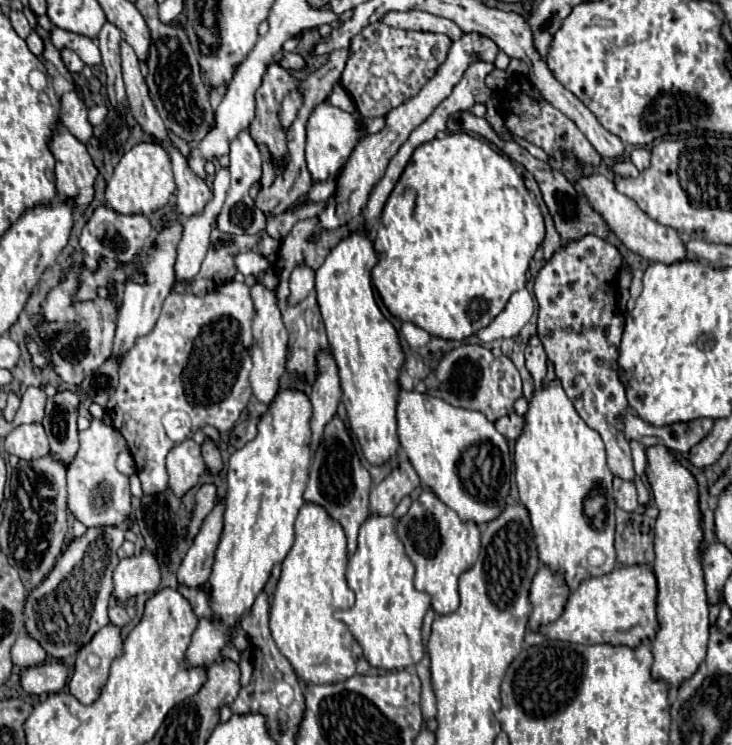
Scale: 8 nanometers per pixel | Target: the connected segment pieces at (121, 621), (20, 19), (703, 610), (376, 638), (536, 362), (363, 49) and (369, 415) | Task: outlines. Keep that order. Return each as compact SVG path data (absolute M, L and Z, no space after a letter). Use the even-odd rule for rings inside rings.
M112 605L112 607L108 609L108 617L110 617L110 621L112 621L114 625L118 625L118 627L124 627L124 625L130 621L130 617L126 615L126 611L124 611L122 605Z
M10 11L10 17L12 17L12 21L14 21L14 29L16 29L16 33L22 37L22 39L26 39L28 35L30 35L30 27L28 27L28 21L26 21L26 17L22 15L22 13L12 13Z
M652 445L646 449L646 477L654 503L658 507L656 517L656 539L654 551L656 559L652 571L658 583L658 631L652 641L652 677L664 679L670 687L678 687L680 681L696 673L700 661L704 661L708 645L708 595L700 559L702 543L702 513L698 507L698 483L696 477L678 463L674 453L664 445Z
M374 515L362 523L356 553L346 567L346 583L354 591L354 605L342 613L354 639L362 645L364 657L378 669L408 669L424 657L422 619L430 607L430 595L416 591L414 565L396 533L394 515Z
M538 335L530 337L526 345L526 369L530 371L536 385L540 385L546 377L546 351L538 339Z
M376 21L352 37L340 85L352 95L356 109L364 117L384 117L394 107L418 95L418 91L436 75L436 69L446 61L450 45L452 41L442 33L394 29Z
M352 231L336 247L330 249L324 263L316 271L316 291L322 319L328 333L330 351L340 371L344 405L348 421L356 433L364 457L372 465L388 463L398 449L396 435L396 397L398 371L404 365L404 353L394 325L380 313L370 271L378 263L372 239L364 231Z

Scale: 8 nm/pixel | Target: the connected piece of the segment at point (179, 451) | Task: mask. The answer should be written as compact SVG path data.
M192 439L174 445L166 457L166 469L170 475L170 489L174 493L186 493L200 481L200 473L206 471L200 455L200 445Z

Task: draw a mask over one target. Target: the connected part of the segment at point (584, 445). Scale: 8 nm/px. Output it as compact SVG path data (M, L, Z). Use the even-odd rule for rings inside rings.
M560 379L536 387L528 401L524 429L514 447L514 477L520 503L530 511L532 525L536 529L540 563L548 565L552 571L562 571L572 591L584 579L604 575L614 569L614 475L606 465L602 437L576 413ZM590 549L604 551L604 565L592 567L588 563L586 555Z

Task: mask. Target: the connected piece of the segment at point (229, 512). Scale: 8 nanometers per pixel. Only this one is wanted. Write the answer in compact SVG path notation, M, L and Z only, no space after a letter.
M280 389L258 421L258 435L230 455L224 531L210 575L210 607L214 621L200 619L186 653L192 667L222 661L220 649L232 641L232 629L264 589L274 563L280 563L294 543L294 521L304 503L308 481L312 403L300 389Z

